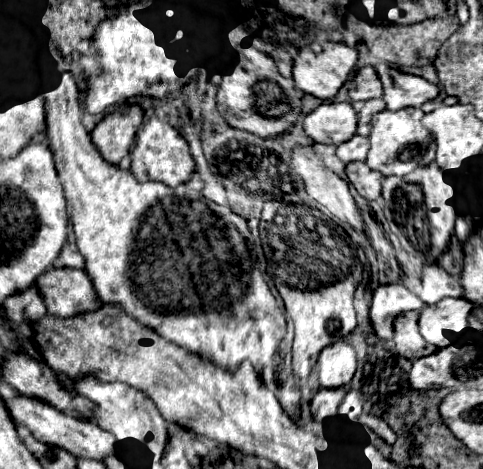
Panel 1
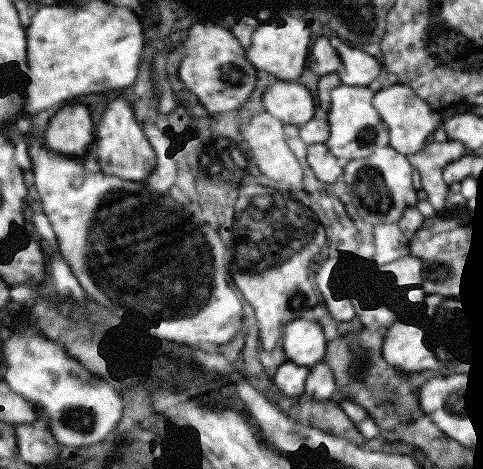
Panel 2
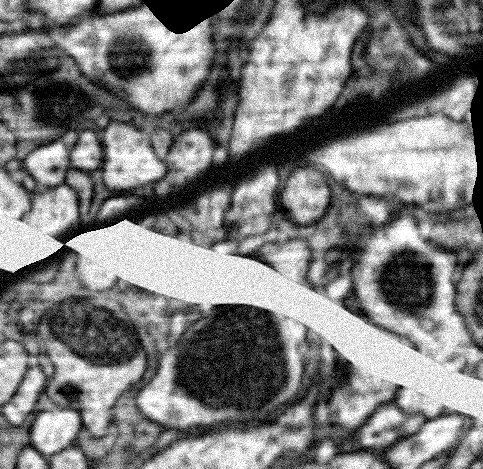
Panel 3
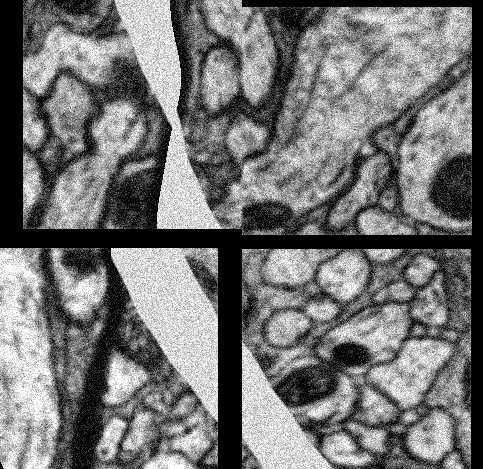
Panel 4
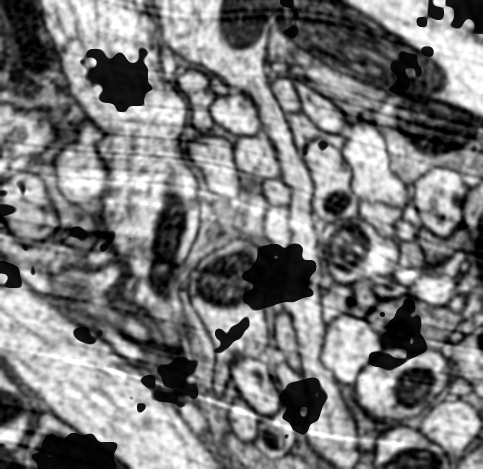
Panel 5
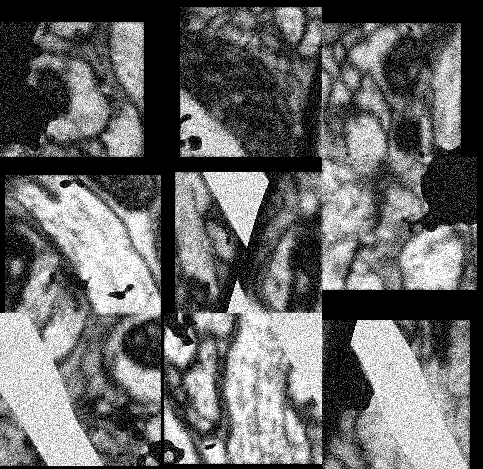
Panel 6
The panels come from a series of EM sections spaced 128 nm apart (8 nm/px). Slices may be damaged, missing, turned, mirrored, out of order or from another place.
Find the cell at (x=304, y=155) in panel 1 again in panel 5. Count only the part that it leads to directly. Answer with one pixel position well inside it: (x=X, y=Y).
(x=214, y=153)

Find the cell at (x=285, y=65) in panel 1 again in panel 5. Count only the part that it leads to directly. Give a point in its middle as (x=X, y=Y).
(x=218, y=87)

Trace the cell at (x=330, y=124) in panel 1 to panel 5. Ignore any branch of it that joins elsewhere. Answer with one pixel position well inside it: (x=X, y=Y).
(x=257, y=157)

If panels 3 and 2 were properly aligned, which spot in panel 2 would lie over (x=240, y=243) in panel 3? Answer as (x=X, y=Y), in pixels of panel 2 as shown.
(x=133, y=178)

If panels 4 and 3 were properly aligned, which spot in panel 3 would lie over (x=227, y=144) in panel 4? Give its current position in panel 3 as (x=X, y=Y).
(x=265, y=231)

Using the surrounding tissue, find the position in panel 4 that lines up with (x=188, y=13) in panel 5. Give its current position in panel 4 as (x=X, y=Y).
(x=452, y=110)

